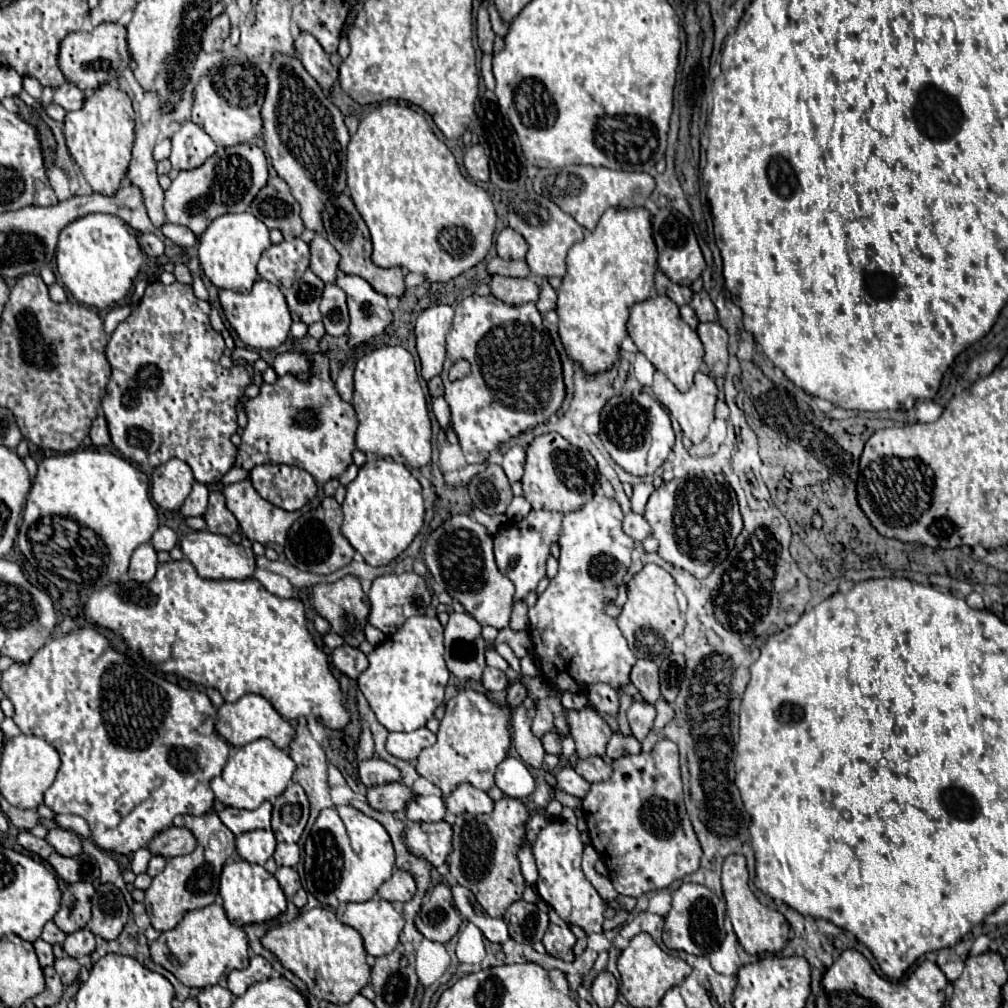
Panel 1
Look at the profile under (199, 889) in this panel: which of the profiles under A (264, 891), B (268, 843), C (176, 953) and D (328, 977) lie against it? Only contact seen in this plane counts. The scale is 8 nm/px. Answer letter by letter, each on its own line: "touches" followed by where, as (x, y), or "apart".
A: touches (220, 876)
B: touches (234, 846)
C: touches (185, 915)
D: apart

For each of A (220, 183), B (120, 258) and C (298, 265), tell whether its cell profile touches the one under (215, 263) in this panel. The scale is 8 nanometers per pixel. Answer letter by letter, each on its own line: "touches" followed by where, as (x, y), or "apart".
A: touches (219, 216)
B: apart
C: touches (259, 259)

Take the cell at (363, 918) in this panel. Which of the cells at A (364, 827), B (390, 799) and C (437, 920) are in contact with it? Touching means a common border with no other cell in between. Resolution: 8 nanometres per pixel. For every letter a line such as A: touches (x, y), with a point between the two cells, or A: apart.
A: touches (362, 901)
B: apart
C: apart

